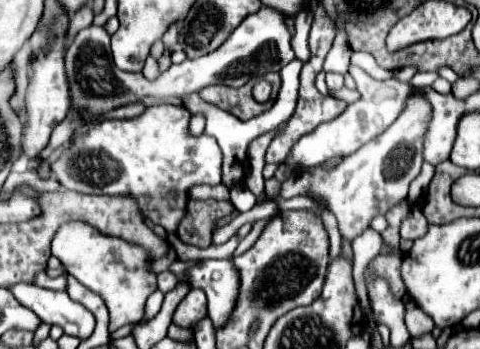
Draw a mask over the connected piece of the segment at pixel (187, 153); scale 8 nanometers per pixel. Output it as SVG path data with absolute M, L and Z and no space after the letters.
M151 106L137 118L105 120L91 128L87 136L63 146L63 154L51 164L51 172L65 190L81 194L131 196L143 220L163 226L175 234L185 216L189 190L197 184L221 182L221 150L217 140L189 134L189 112L177 106Z

